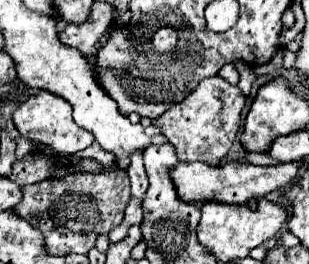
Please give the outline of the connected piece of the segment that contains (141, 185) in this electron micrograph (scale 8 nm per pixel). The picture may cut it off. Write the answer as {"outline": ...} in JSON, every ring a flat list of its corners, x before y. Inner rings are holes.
{"outline":[[134,151,130,157,128,165,128,175,130,175,130,188,132,197,140,197,142,202,148,189,148,177,144,165,142,165,142,151]]}

